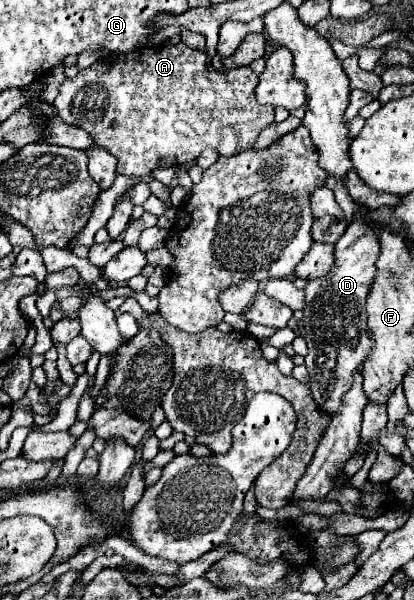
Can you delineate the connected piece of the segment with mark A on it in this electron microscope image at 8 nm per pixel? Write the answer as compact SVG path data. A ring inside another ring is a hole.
M183 42L175 46L145 46L127 54L107 54L91 68L79 70L75 78L61 84L53 108L65 124L85 130L95 144L113 154L119 174L147 176L159 166L193 162L205 148L215 150L219 156L251 150L259 132L273 122L273 108L255 100L253 90L257 82L257 74L249 66L217 72L207 64L207 52L189 48Z

